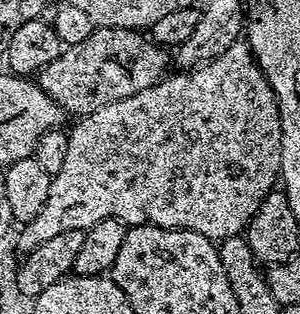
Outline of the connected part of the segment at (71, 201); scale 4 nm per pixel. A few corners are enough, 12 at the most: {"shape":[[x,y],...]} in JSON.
{"shape":[[244,39],[77,120],[24,251],[247,230],[280,177]]}

